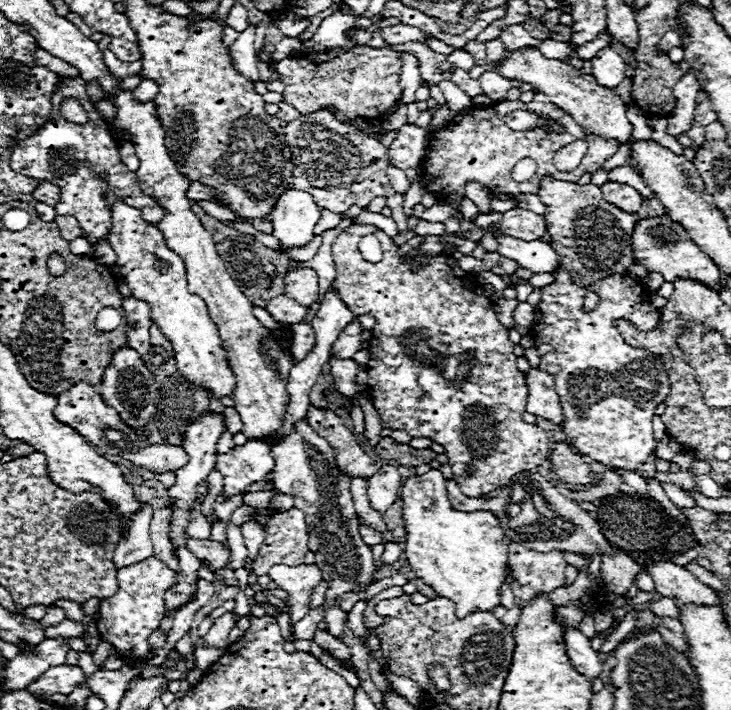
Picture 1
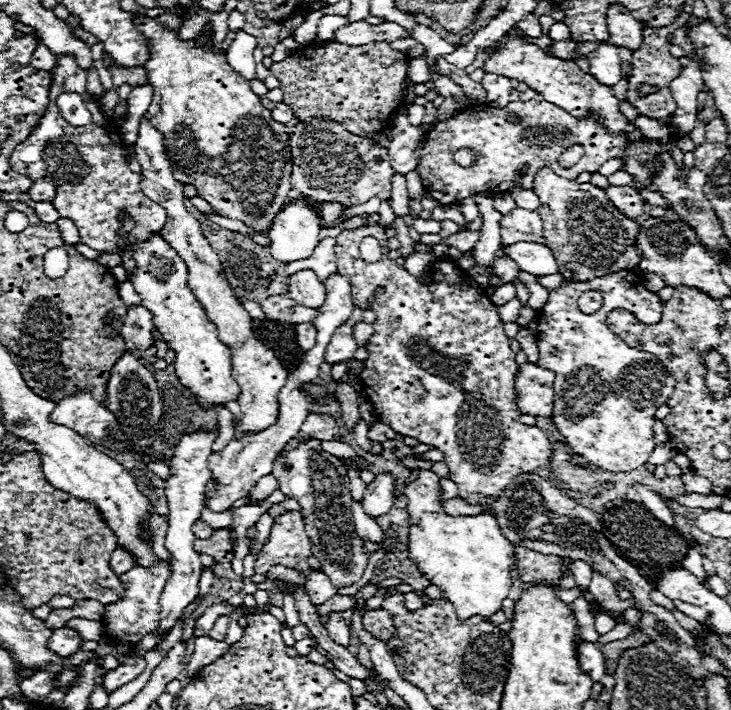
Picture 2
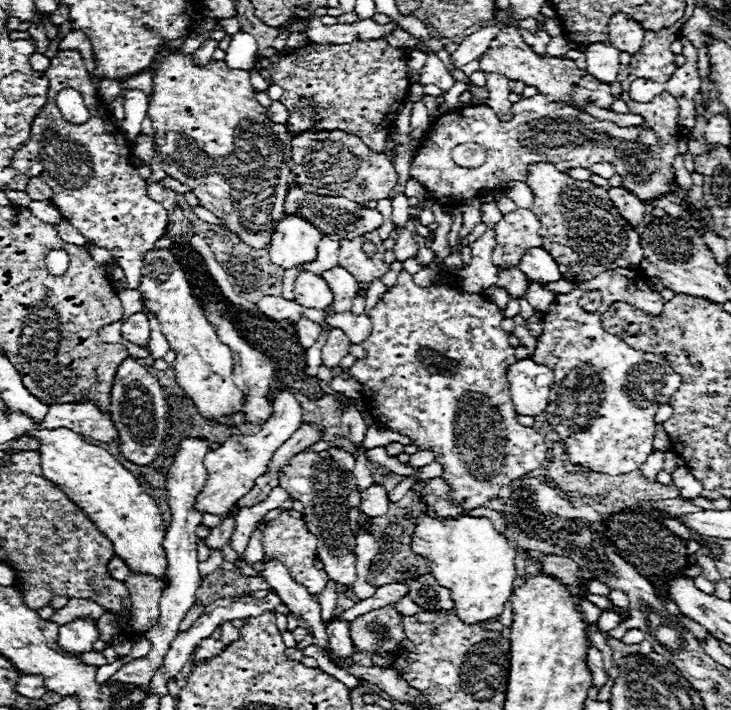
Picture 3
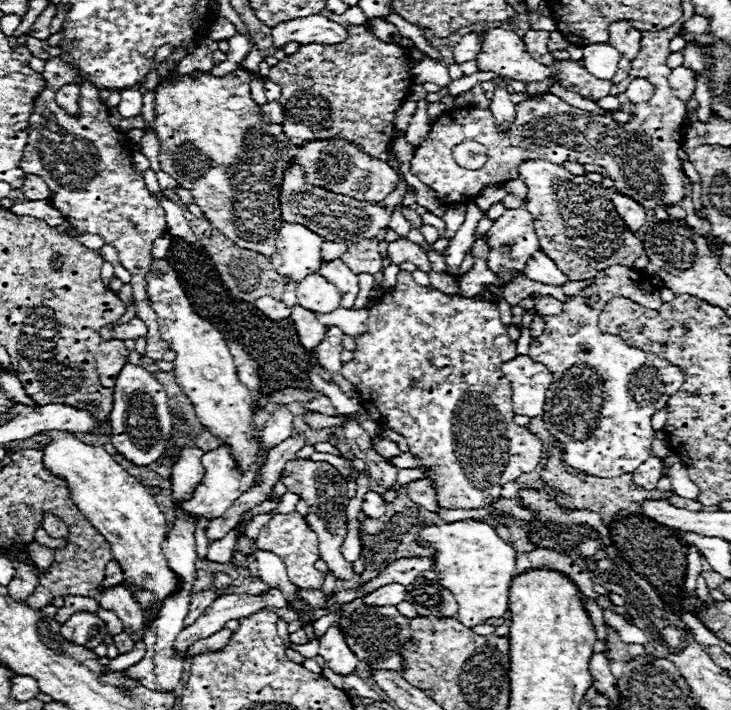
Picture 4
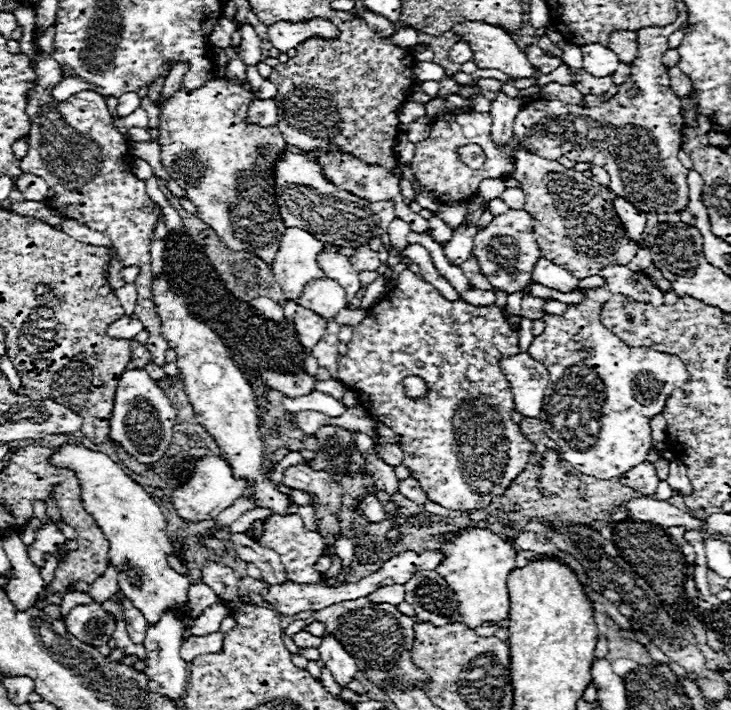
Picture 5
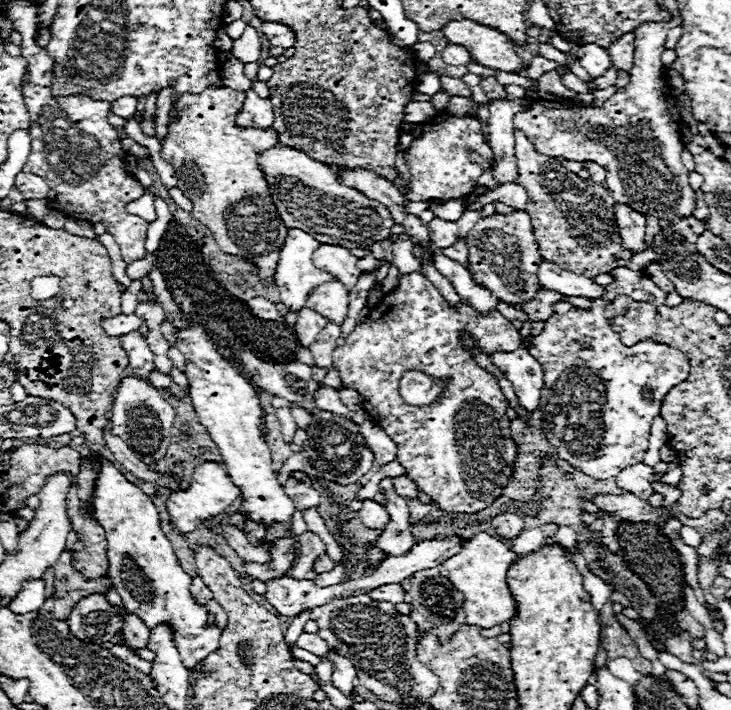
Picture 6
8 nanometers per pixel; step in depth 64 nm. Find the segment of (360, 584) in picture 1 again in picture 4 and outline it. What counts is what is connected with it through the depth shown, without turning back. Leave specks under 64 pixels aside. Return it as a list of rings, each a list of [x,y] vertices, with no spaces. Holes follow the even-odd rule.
[[[294,460],[292,466],[286,466],[282,470],[282,482],[284,486],[298,494],[310,508],[308,514],[308,526],[318,534],[320,538],[320,558],[326,560],[330,572],[334,572],[336,578],[350,580],[354,578],[352,564],[344,560],[340,554],[340,546],[346,538],[346,506],[348,506],[348,496],[346,496],[346,482],[338,474],[334,466],[328,462],[312,462],[312,460]],[[333,624],[318,642],[320,642],[320,656],[324,658],[324,662],[332,672],[336,672],[338,676],[354,674],[358,658],[354,656],[354,652],[350,652],[348,644],[344,642],[342,628]]]

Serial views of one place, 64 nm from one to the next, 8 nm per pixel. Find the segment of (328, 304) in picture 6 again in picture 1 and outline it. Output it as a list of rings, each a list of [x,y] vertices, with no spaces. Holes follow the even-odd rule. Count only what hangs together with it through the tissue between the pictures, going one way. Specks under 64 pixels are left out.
[[[298,268],[286,272],[284,278],[286,296],[300,302],[302,306],[312,306],[318,300],[318,276],[312,268]]]

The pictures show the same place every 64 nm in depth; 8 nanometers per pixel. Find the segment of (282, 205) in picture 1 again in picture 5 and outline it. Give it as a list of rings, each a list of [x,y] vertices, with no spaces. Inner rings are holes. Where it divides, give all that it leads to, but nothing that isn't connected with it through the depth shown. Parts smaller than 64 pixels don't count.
[[[286,228],[280,240],[280,250],[276,252],[272,272],[282,288],[286,300],[298,302],[300,292],[308,280],[326,278],[316,264],[316,254],[322,250],[322,242],[310,232],[300,228]]]

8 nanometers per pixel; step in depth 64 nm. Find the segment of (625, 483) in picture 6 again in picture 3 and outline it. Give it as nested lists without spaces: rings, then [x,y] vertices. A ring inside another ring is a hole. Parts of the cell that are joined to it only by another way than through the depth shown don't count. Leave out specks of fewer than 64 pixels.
[[[652,452],[652,456],[648,456],[644,466],[640,466],[640,472],[646,480],[656,482],[656,476],[662,470],[662,466],[664,466],[664,452]]]

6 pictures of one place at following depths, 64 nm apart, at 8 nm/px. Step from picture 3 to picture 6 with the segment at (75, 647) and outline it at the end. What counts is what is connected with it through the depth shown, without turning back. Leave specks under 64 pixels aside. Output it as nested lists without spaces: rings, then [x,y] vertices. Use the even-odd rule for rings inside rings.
[[[90,594],[72,608],[66,622],[76,638],[92,644],[104,644],[114,634],[122,632],[126,616],[128,614],[118,614],[118,608],[108,602],[106,594]]]

